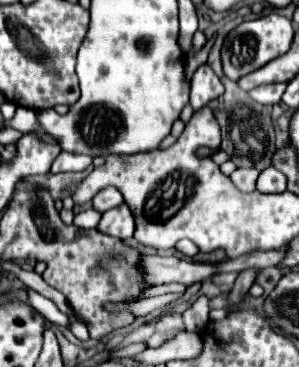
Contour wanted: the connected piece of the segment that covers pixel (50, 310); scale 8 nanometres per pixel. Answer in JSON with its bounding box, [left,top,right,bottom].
[28,288,68,326]

